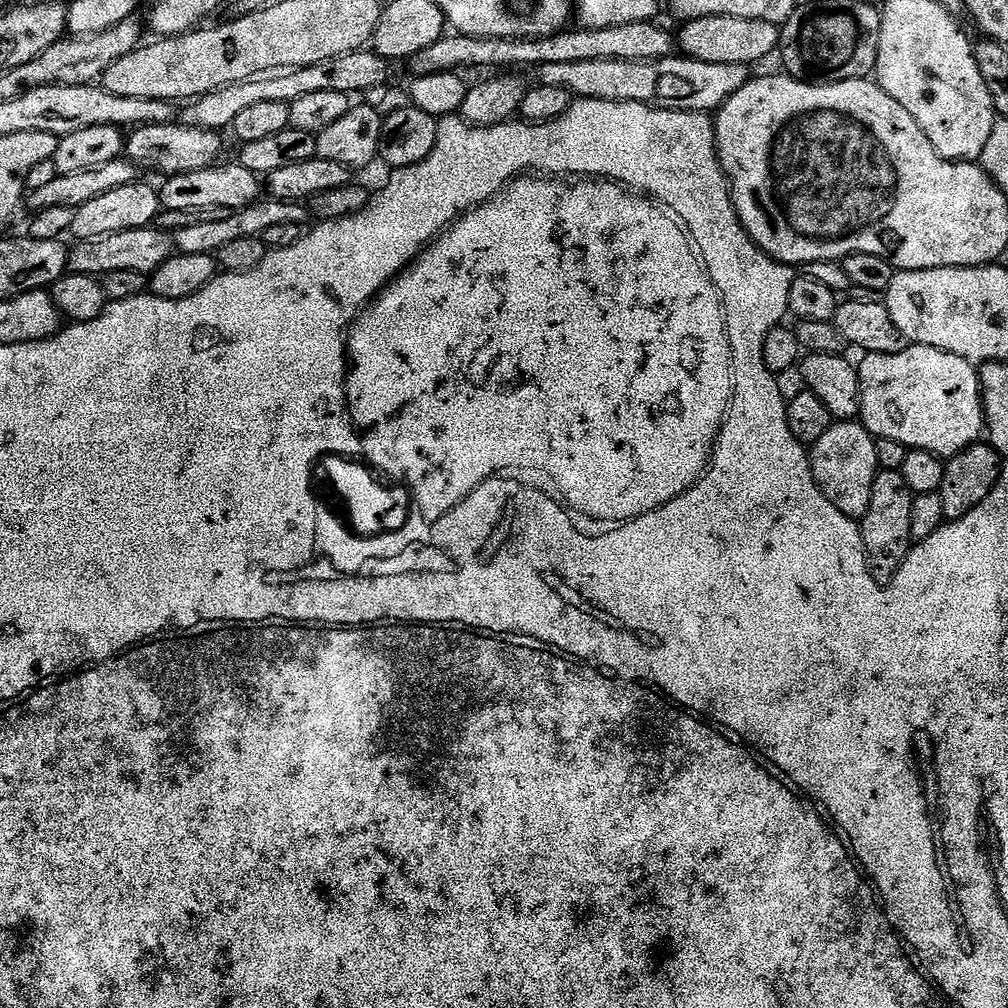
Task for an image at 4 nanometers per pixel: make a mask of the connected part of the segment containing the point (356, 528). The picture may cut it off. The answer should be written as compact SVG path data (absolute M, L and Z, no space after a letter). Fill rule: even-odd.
M364 453L358 454L321 454L314 458L310 466L310 484L313 501L317 503L320 510L323 510L331 520L335 521L336 528L344 531L344 536L350 538L362 538L363 540L420 540L420 528L408 536L408 503L409 499L401 492L394 490L388 492L387 488L380 488L372 476L368 476L368 468L364 468Z

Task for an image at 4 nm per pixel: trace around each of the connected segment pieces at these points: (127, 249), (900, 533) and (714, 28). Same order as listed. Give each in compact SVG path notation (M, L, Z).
M149 226L106 234L97 240L76 240L68 249L68 272L103 278L114 270L134 270L151 277L174 254L174 236L171 231Z
M879 471L870 494L870 510L859 521L864 555L868 557L868 573L876 584L889 584L896 569L907 558L914 543L910 534L910 506L913 492L906 486L906 478L899 472Z
M711 16L689 20L678 32L678 48L687 59L711 64L742 64L753 66L759 60L775 53L780 46L781 29L770 22L758 22L754 18L730 18Z

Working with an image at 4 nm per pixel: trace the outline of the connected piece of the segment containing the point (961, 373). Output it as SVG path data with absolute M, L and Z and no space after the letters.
M912 344L898 354L868 354L863 359L858 364L859 419L873 436L902 442L909 450L921 448L941 458L957 456L981 439L986 428L984 400L980 397L980 374L973 361L921 344Z

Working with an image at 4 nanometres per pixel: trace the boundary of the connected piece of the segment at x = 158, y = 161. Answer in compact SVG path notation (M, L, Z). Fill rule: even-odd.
M183 122L146 124L137 127L131 135L126 140L127 159L141 169L153 168L156 172L164 172L165 177L213 167L221 159L220 151L224 148L219 131L210 128L189 128Z

